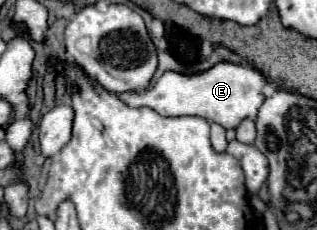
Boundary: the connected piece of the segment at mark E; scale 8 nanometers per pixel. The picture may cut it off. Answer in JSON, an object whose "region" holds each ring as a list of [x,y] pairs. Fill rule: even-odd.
{"region":[[[219,63],[213,69],[199,75],[181,75],[181,73],[169,71],[169,73],[163,73],[161,79],[151,89],[115,93],[115,97],[119,97],[129,107],[149,107],[159,115],[169,115],[169,117],[199,115],[207,121],[223,125],[225,129],[235,129],[245,117],[255,119],[265,99],[261,95],[263,85],[265,85],[265,77],[255,67],[247,63],[241,63],[241,65]]]}

